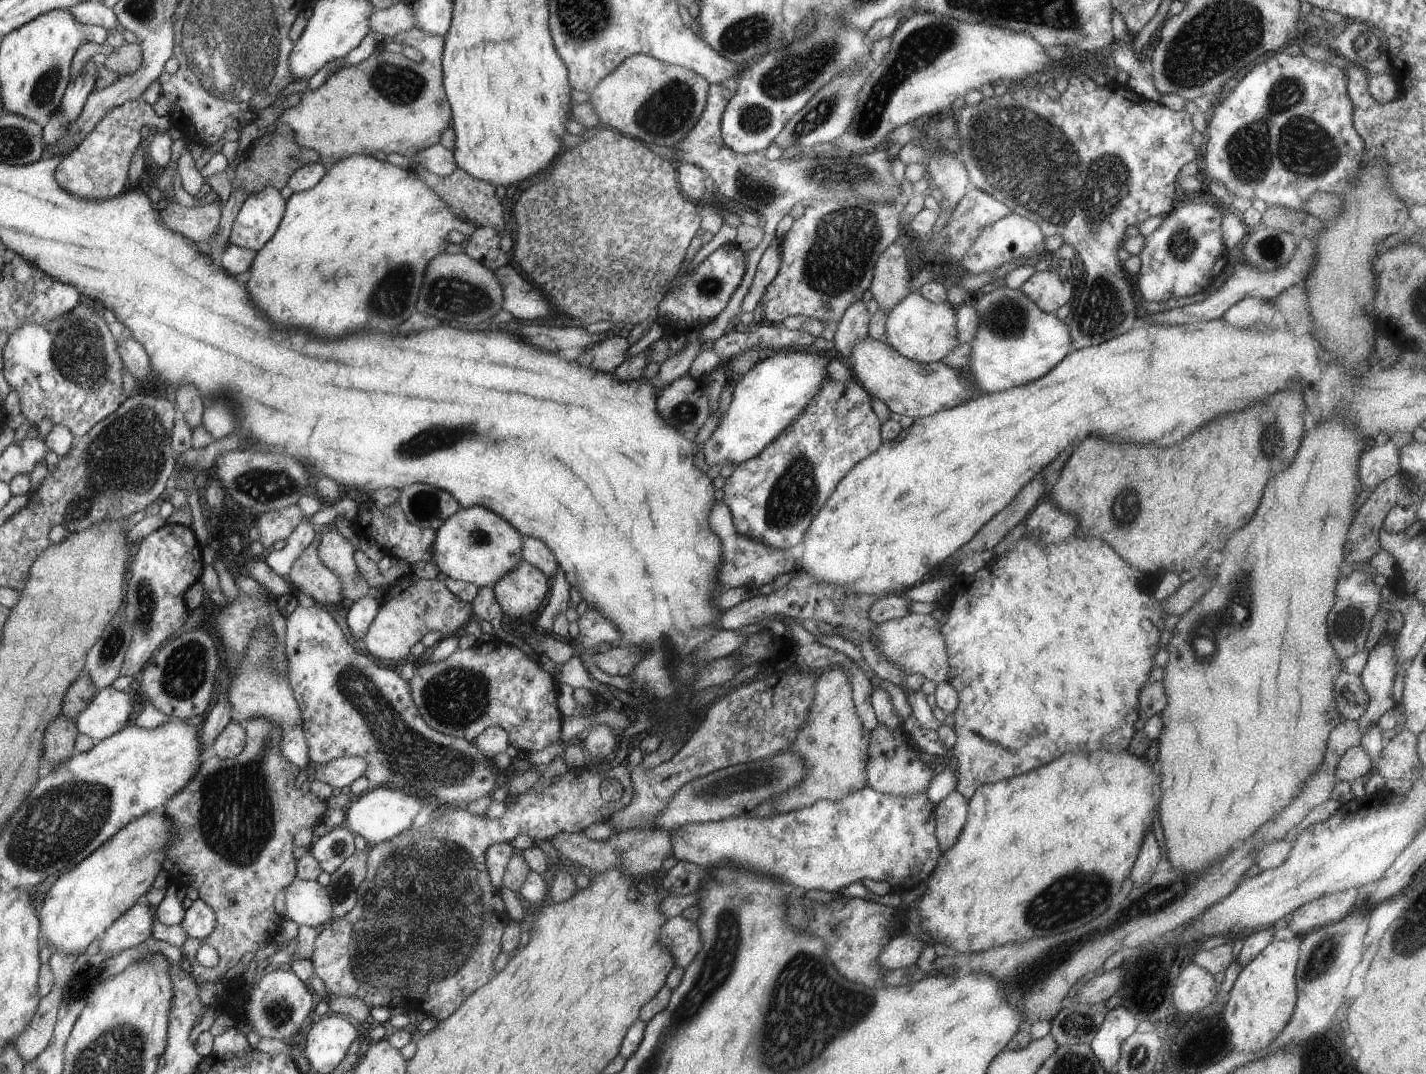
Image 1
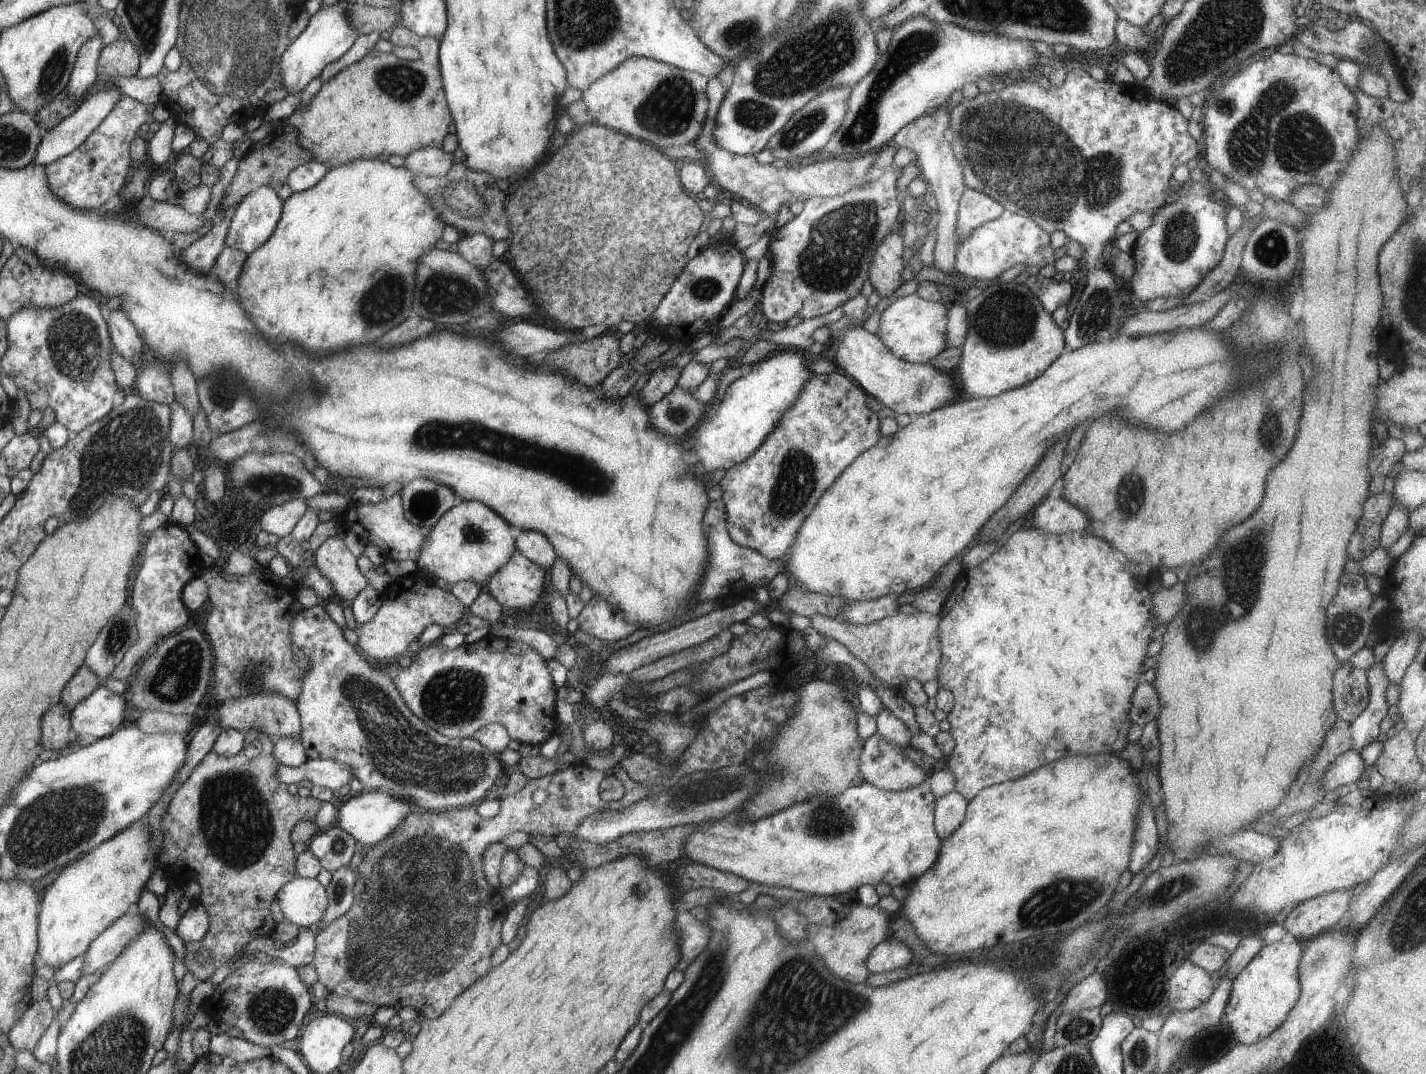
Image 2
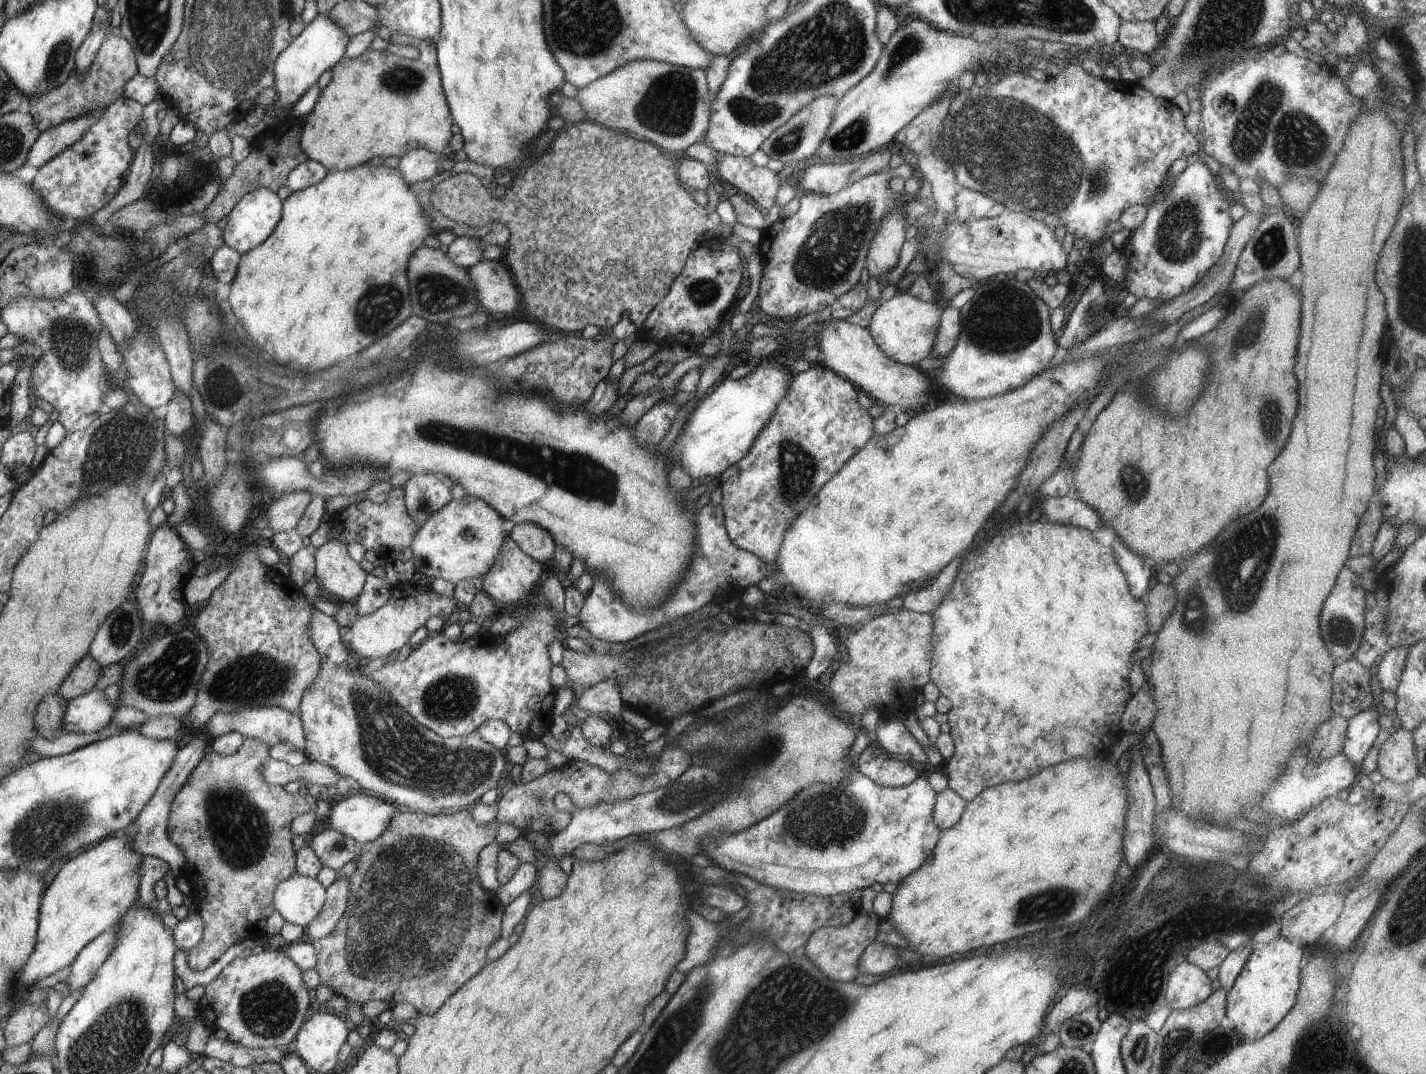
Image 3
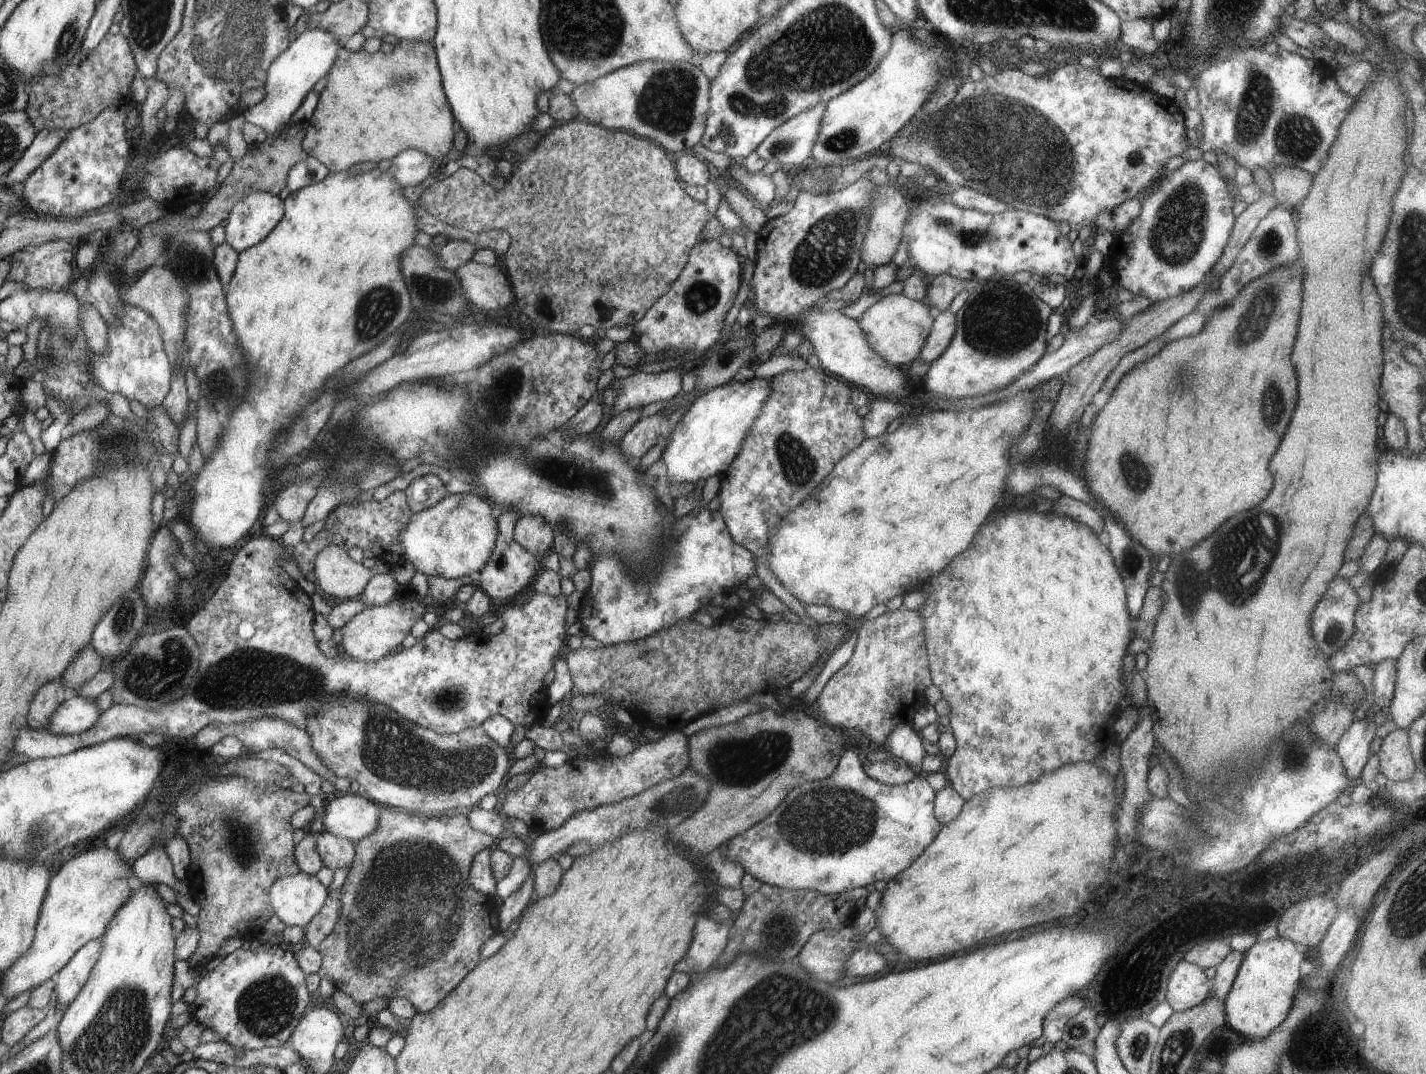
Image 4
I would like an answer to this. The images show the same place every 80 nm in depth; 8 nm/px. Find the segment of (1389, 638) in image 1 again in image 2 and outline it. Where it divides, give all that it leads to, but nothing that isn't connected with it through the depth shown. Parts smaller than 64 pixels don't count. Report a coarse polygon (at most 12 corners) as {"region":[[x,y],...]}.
{"region":[[1383,660],[1366,671],[1369,703],[1350,723],[1360,752],[1381,732],[1386,701]]}

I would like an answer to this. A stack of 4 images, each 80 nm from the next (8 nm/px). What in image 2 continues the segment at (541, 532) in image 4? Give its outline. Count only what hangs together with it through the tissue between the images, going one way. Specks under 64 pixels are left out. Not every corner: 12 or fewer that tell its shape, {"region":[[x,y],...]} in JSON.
{"region":[[520,531],[518,550],[550,570],[557,554],[539,532]]}

